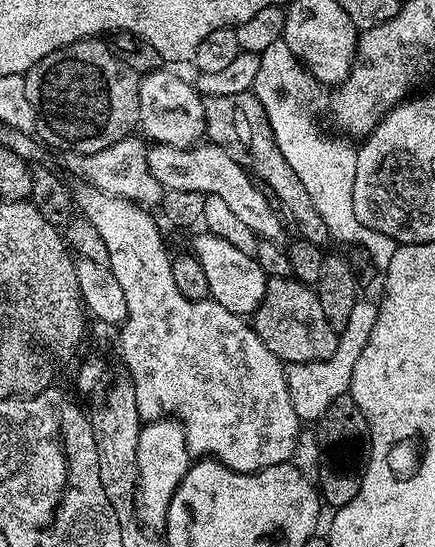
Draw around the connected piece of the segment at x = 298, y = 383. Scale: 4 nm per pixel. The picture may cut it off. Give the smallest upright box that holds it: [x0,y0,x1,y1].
[287,298,377,422]

